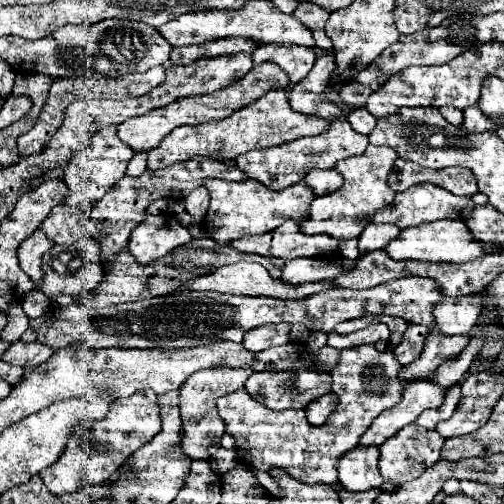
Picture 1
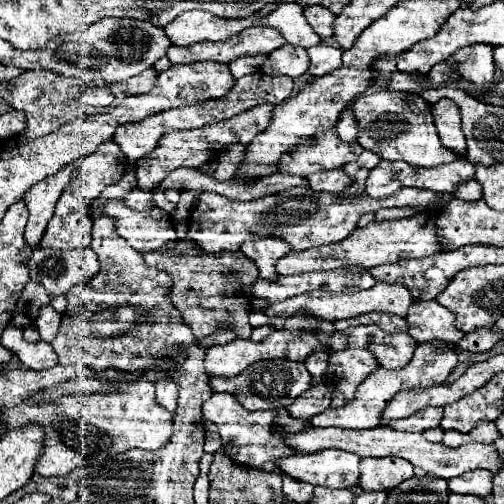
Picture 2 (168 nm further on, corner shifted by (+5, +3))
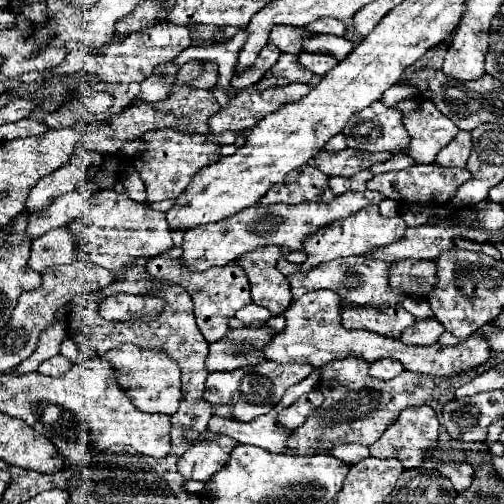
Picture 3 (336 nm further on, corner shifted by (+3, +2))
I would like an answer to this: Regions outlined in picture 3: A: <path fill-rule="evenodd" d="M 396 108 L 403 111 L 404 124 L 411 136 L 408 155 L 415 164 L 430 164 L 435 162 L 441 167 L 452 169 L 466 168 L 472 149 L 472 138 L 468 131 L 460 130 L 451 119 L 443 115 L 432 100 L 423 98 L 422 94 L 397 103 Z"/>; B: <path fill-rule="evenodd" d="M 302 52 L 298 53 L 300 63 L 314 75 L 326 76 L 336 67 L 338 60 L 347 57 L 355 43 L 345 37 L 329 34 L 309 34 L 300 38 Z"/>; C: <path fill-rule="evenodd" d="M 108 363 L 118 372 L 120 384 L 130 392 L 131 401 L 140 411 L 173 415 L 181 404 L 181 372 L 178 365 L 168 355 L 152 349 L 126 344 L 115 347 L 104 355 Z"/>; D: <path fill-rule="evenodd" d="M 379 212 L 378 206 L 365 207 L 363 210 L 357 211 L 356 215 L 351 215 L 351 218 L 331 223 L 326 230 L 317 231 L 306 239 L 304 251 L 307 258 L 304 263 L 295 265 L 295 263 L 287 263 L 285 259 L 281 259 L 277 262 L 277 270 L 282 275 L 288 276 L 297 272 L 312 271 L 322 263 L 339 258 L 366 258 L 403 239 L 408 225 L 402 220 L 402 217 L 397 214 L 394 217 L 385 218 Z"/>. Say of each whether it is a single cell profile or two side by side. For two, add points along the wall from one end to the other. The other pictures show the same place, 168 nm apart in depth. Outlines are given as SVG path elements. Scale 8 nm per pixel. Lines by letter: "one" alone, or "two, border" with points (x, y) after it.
A: two, border (459, 129), (437, 153), (433, 159), (434, 161)
B: two, border (302, 52), (325, 52), (332, 54), (337, 60)
C: one
D: one

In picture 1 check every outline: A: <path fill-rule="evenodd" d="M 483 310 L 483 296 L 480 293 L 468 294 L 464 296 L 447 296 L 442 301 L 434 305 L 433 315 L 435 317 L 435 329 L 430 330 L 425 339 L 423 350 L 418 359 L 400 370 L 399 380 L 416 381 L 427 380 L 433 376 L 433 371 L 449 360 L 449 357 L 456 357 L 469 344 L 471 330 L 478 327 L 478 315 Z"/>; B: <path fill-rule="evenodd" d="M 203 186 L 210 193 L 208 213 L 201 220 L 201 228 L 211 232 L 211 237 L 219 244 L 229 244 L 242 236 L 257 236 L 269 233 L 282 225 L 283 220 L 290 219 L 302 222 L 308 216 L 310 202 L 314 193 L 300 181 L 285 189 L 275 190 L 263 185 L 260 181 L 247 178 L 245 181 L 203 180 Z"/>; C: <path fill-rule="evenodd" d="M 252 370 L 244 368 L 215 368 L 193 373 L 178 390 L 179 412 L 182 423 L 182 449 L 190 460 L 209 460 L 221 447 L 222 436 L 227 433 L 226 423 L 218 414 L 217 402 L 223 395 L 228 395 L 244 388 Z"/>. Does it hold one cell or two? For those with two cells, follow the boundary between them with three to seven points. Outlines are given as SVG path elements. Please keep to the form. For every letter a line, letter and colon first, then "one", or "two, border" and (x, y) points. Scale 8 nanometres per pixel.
A: two, border (435, 330), (446, 335), (457, 333), (469, 334)
B: one
C: one

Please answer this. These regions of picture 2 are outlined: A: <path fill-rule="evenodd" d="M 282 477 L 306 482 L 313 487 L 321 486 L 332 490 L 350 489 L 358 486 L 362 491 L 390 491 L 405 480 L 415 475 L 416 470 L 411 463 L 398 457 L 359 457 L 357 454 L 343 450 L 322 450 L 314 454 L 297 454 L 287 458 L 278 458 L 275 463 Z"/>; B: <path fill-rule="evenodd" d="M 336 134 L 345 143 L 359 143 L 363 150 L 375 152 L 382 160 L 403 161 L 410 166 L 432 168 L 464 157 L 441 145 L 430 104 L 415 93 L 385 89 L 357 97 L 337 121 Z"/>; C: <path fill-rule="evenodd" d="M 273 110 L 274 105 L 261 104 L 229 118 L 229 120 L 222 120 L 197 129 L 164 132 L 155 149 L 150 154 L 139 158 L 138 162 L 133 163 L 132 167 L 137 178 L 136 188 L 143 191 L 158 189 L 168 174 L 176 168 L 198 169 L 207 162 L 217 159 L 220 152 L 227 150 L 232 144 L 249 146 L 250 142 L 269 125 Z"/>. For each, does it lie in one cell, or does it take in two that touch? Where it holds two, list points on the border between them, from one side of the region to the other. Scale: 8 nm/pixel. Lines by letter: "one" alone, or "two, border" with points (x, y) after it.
A: two, border (361, 457), (359, 471), (357, 485)
B: two, border (351, 106), (358, 129), (356, 142)
C: one

